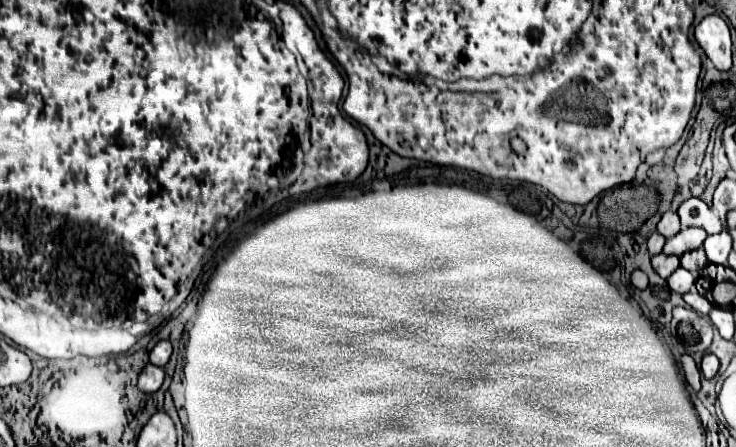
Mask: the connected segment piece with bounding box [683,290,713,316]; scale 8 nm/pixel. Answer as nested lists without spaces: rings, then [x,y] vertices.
[[[697,290],[683,294],[683,300],[685,300],[685,302],[687,302],[695,312],[699,312],[699,314],[703,314],[703,316],[707,316],[709,310],[713,308],[713,304],[711,304],[707,298],[703,298]]]

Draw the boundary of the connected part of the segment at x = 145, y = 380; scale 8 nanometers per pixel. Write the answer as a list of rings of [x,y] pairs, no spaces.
[[[147,364],[145,368],[143,368],[143,372],[139,374],[139,390],[141,392],[157,392],[159,388],[161,388],[161,384],[163,384],[163,378],[165,378],[165,372],[163,372],[163,368],[161,366],[151,366],[151,364]]]

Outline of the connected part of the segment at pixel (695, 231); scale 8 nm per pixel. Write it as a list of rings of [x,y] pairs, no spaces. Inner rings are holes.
[[[683,228],[679,234],[675,234],[673,238],[669,238],[665,242],[665,248],[663,252],[665,254],[675,254],[675,256],[681,256],[685,252],[691,252],[699,246],[703,246],[705,242],[705,230],[699,230],[699,228]]]

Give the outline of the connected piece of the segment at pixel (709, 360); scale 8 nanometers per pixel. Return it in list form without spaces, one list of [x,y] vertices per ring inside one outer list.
[[[705,354],[701,360],[701,372],[705,378],[713,378],[717,376],[719,370],[719,358],[715,354]]]

